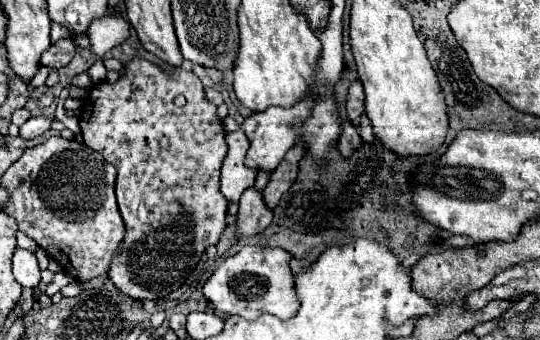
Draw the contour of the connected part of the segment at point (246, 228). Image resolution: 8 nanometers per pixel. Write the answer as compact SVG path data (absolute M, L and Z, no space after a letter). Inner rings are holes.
M254 188L246 190L238 202L238 214L236 214L238 238L260 234L268 228L270 222L272 222L272 210L264 204L262 194Z

